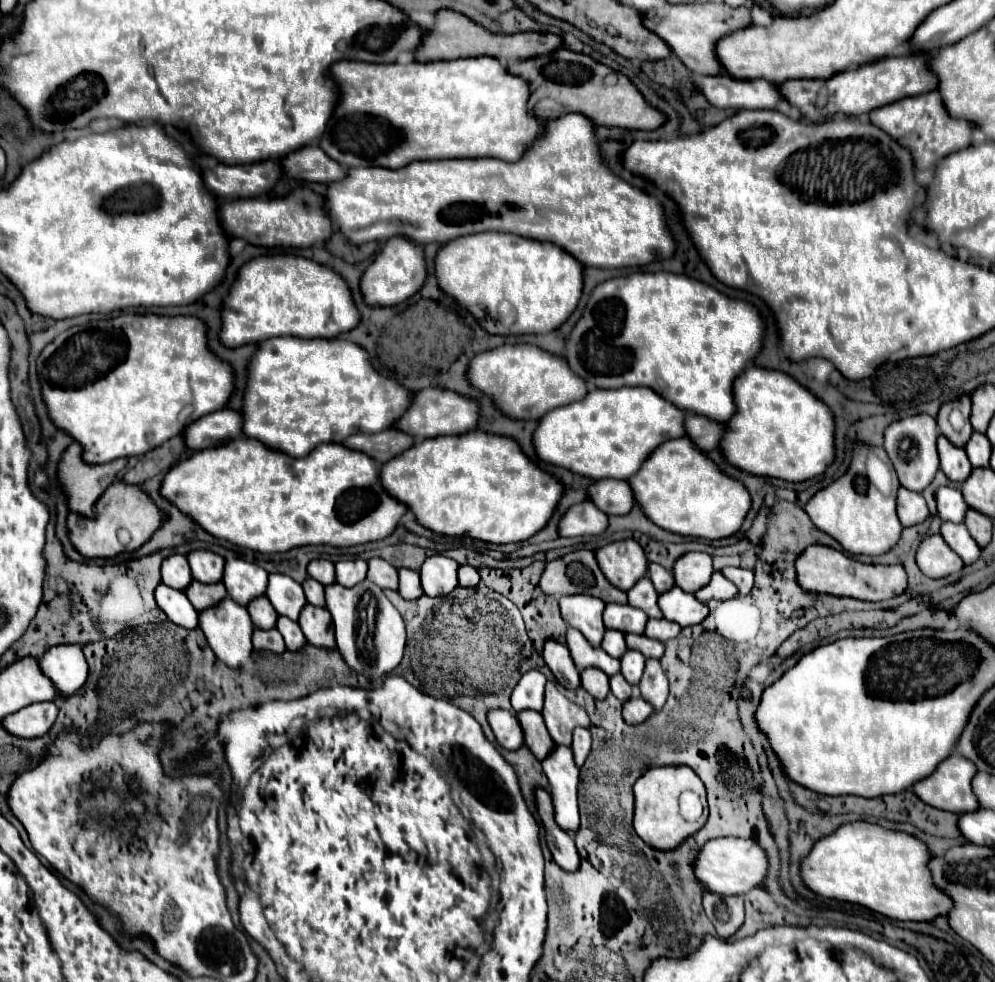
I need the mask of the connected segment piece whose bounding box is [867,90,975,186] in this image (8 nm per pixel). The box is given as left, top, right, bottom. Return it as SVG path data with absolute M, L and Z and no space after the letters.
M937 90L919 94L913 98L903 98L901 102L895 102L893 106L873 110L873 114L869 114L867 118L873 126L877 126L885 134L889 134L899 146L909 150L909 154L913 158L913 166L915 166L915 182L919 186L927 186L933 180L933 166L941 158L967 148L971 142L971 136L975 132L975 128L971 128L969 122L965 122L965 120L957 122L955 118L949 118Z

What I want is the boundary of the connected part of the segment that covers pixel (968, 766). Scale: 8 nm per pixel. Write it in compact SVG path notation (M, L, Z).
M953 752L935 768L931 776L913 784L913 794L939 810L955 814L973 812L979 808L969 786L975 772L977 768L967 758L959 758L959 754Z

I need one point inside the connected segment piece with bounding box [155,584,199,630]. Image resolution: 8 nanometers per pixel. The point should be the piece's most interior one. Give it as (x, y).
(179, 610)

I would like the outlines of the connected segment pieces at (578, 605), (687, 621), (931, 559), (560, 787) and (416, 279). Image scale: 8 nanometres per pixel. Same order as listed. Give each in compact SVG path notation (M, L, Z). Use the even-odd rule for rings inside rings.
M587 594L581 596L561 596L559 598L561 606L561 616L563 620L577 628L593 646L599 646L605 634L605 624L603 624L603 610L605 602Z
M677 586L659 596L659 606L663 616L671 622L677 622L681 628L701 624L709 614L709 608L703 602L699 602L695 594L683 592Z
M927 536L917 550L917 566L929 578L945 578L963 568L963 560L939 536Z
M555 746L549 758L543 760L543 772L549 780L549 794L553 798L555 820L563 830L575 832L579 826L577 784L579 768L573 762L569 746Z
M391 238L389 242L385 242L375 262L363 272L359 288L367 306L379 306L379 308L397 306L407 298L411 298L423 286L425 276L427 276L427 270L425 270L423 246L413 246L403 238Z

